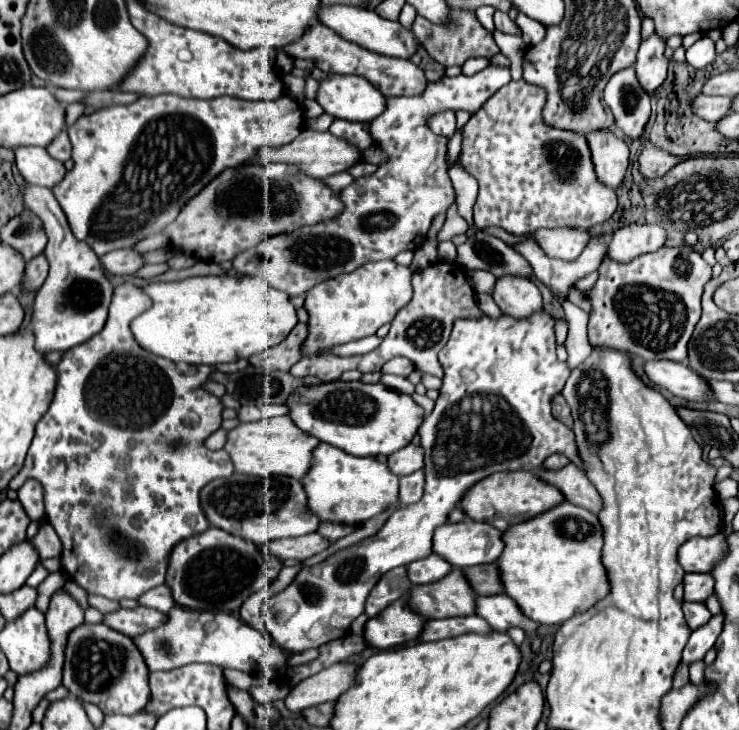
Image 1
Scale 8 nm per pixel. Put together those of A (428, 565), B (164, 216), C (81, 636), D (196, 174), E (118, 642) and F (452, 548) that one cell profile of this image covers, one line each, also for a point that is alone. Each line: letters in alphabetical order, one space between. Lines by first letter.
A
B D
C E
F

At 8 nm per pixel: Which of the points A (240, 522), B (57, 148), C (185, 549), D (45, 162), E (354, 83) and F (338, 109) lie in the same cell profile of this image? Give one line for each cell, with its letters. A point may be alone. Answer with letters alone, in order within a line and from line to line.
A
B
C
D
E F

